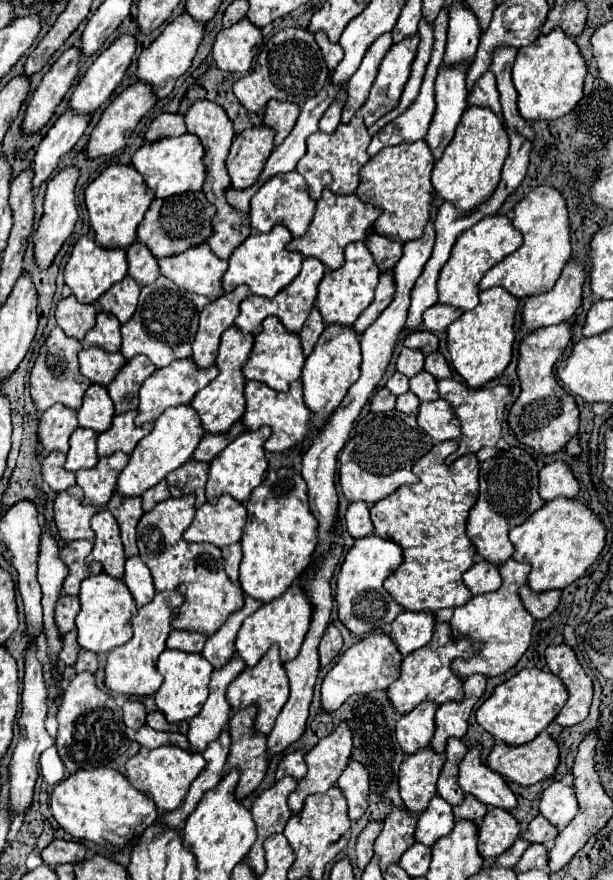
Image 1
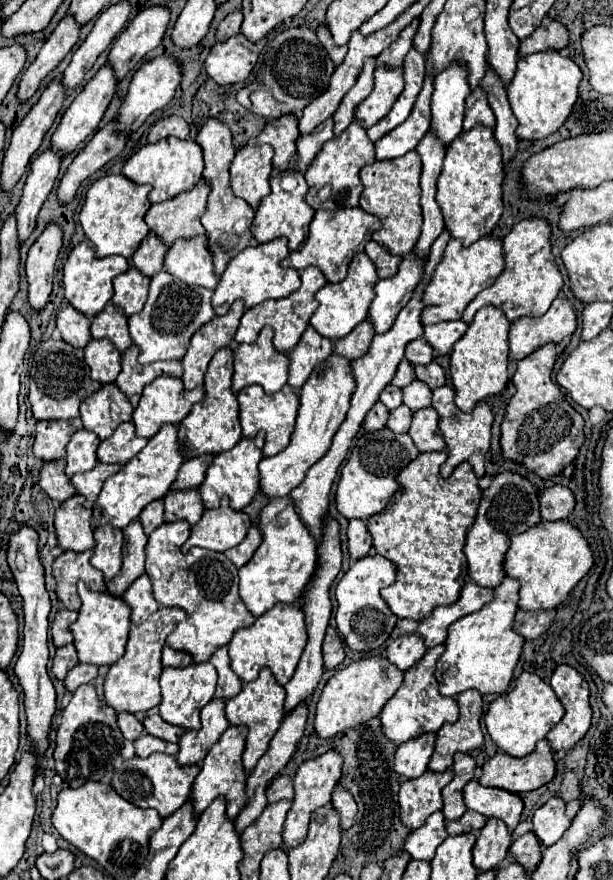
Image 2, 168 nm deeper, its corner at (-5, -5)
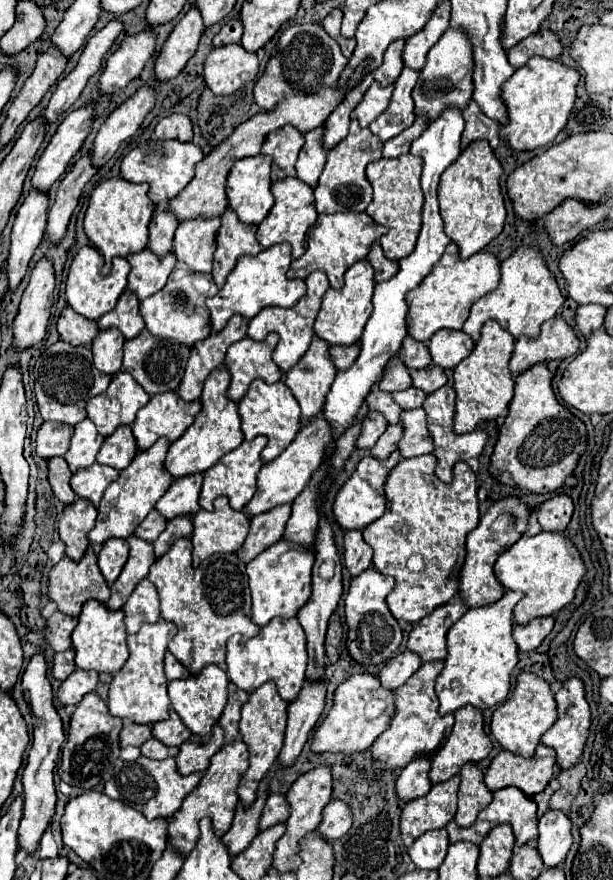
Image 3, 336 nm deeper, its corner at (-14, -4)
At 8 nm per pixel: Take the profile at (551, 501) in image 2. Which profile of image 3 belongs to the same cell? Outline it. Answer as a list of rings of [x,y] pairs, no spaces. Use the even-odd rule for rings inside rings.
[[[554,495],[538,507],[538,521],[544,531],[564,531],[570,523],[574,505],[568,495]]]

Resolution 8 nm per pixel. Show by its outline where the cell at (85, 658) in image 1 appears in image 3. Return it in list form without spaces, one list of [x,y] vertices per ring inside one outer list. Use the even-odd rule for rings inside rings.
[[[76,669],[68,679],[62,681],[58,689],[58,699],[64,705],[76,705],[86,693],[94,691],[98,685],[98,673],[96,671],[82,671]]]

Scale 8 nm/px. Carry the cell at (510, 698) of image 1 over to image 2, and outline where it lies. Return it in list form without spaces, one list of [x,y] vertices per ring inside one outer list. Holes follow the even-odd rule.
[[[523,672],[517,678],[513,690],[497,696],[491,702],[485,714],[485,728],[501,750],[505,750],[513,758],[523,758],[529,752],[533,752],[535,744],[561,720],[561,716],[563,708],[561,702],[557,702],[553,688],[545,684],[537,674]]]

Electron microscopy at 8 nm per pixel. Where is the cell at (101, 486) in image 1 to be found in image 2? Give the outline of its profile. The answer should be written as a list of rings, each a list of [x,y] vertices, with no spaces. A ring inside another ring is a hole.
[[[97,464],[93,470],[83,472],[83,474],[75,474],[71,478],[71,486],[75,488],[77,494],[83,494],[89,502],[89,508],[93,506],[93,502],[99,496],[99,490],[103,486],[103,482],[107,478],[111,478],[113,474],[117,474],[121,470],[121,466],[117,464]]]

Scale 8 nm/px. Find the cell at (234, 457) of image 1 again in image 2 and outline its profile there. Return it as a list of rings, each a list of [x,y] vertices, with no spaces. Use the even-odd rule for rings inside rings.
[[[259,432],[255,438],[241,438],[231,450],[221,452],[213,458],[213,462],[209,464],[209,468],[205,472],[203,484],[197,488],[201,492],[201,502],[205,508],[209,508],[209,510],[219,508],[221,496],[229,496],[231,506],[235,510],[243,510],[253,500],[253,496],[259,490],[259,468],[257,468],[257,464],[263,458],[263,454],[261,454],[263,444],[265,444],[265,432]]]

